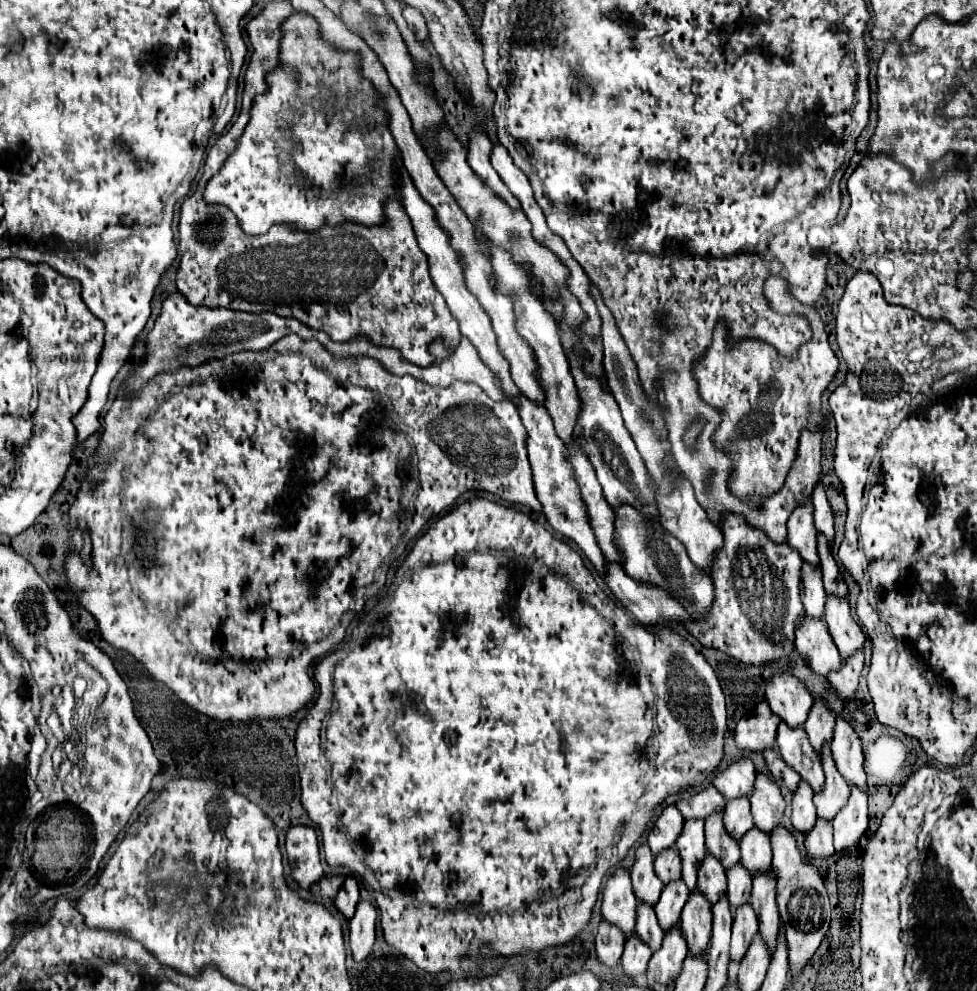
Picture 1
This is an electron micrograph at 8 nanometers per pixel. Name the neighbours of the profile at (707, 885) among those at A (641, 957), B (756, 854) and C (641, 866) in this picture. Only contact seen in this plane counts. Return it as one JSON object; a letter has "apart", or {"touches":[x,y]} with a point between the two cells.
{"A":"apart","B":"apart","C":"apart"}

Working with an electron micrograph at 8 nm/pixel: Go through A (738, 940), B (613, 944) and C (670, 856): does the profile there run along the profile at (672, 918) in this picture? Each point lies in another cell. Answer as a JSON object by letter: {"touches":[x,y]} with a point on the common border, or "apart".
{"A":"apart","B":"apart","C":{"touches":[672,880]}}

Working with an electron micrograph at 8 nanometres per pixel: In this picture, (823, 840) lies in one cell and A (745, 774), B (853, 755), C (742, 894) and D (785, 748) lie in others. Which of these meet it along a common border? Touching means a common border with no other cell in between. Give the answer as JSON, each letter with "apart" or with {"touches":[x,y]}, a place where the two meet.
{"A":"apart","B":"apart","C":"apart","D":"apart"}

